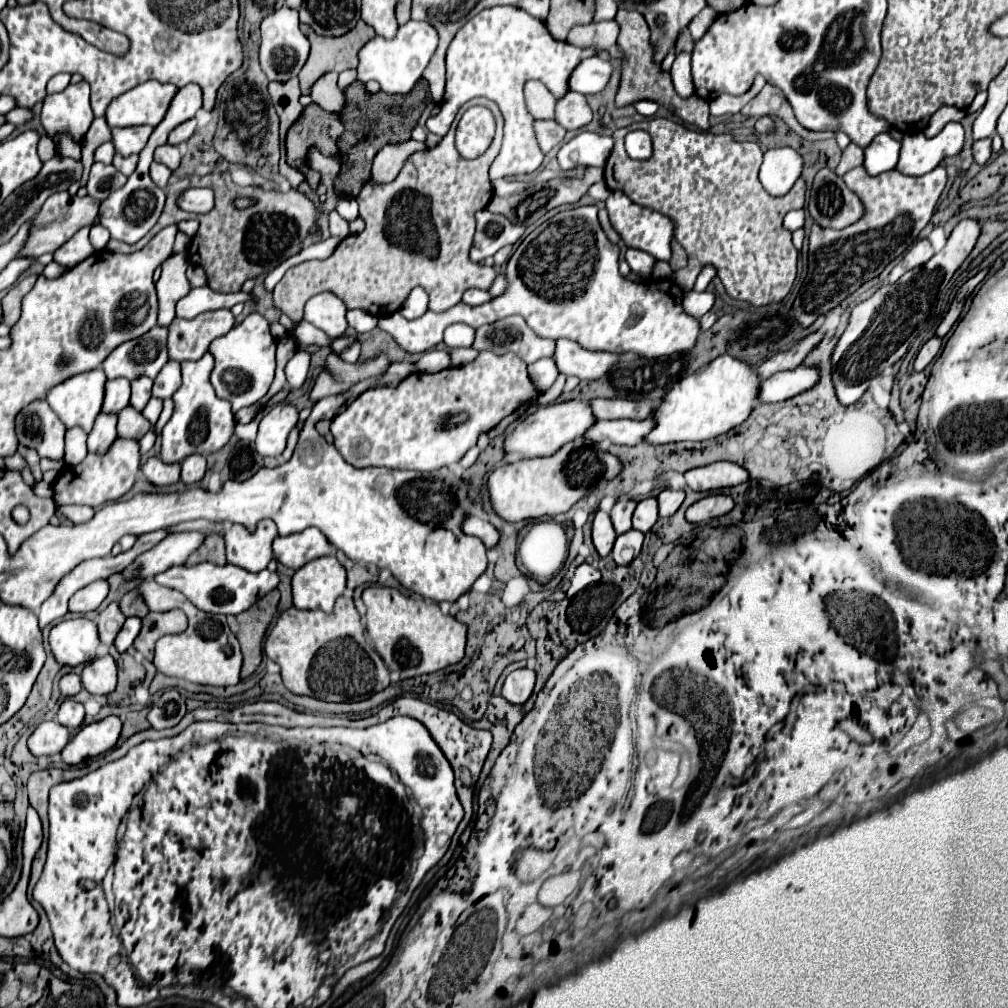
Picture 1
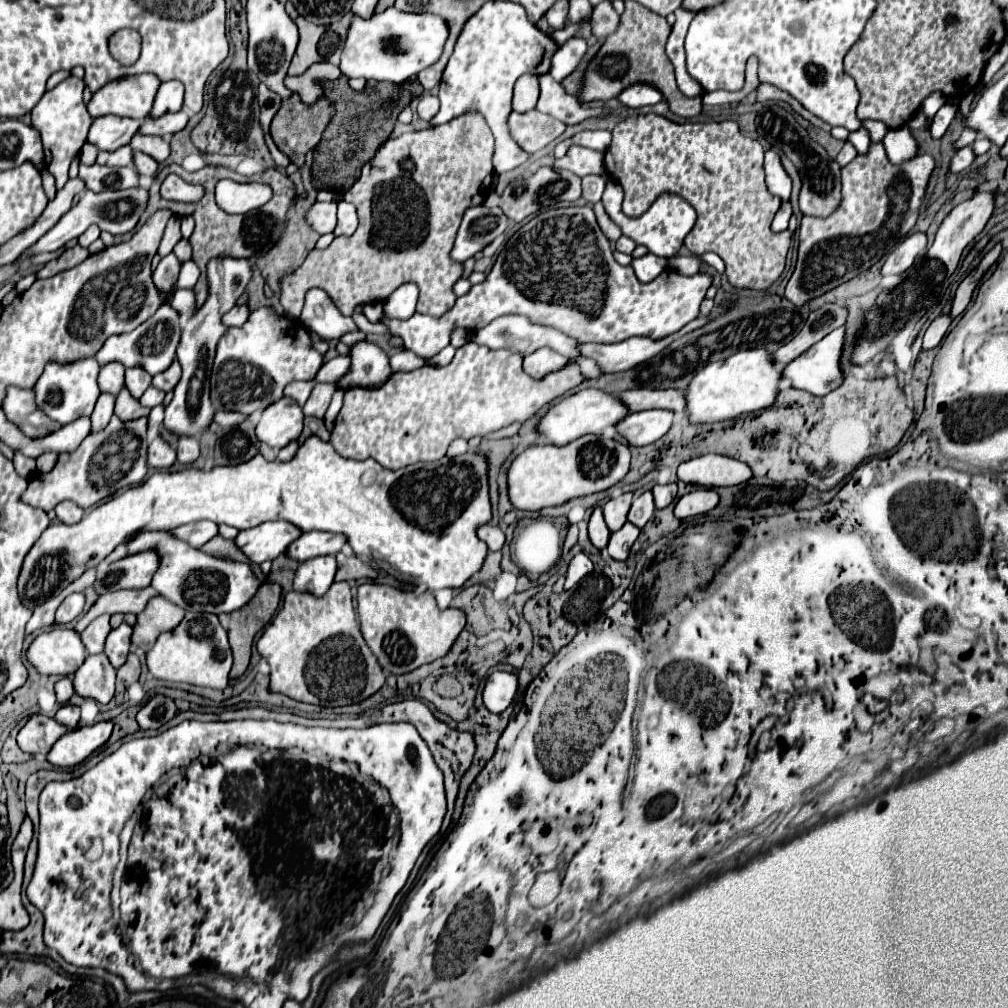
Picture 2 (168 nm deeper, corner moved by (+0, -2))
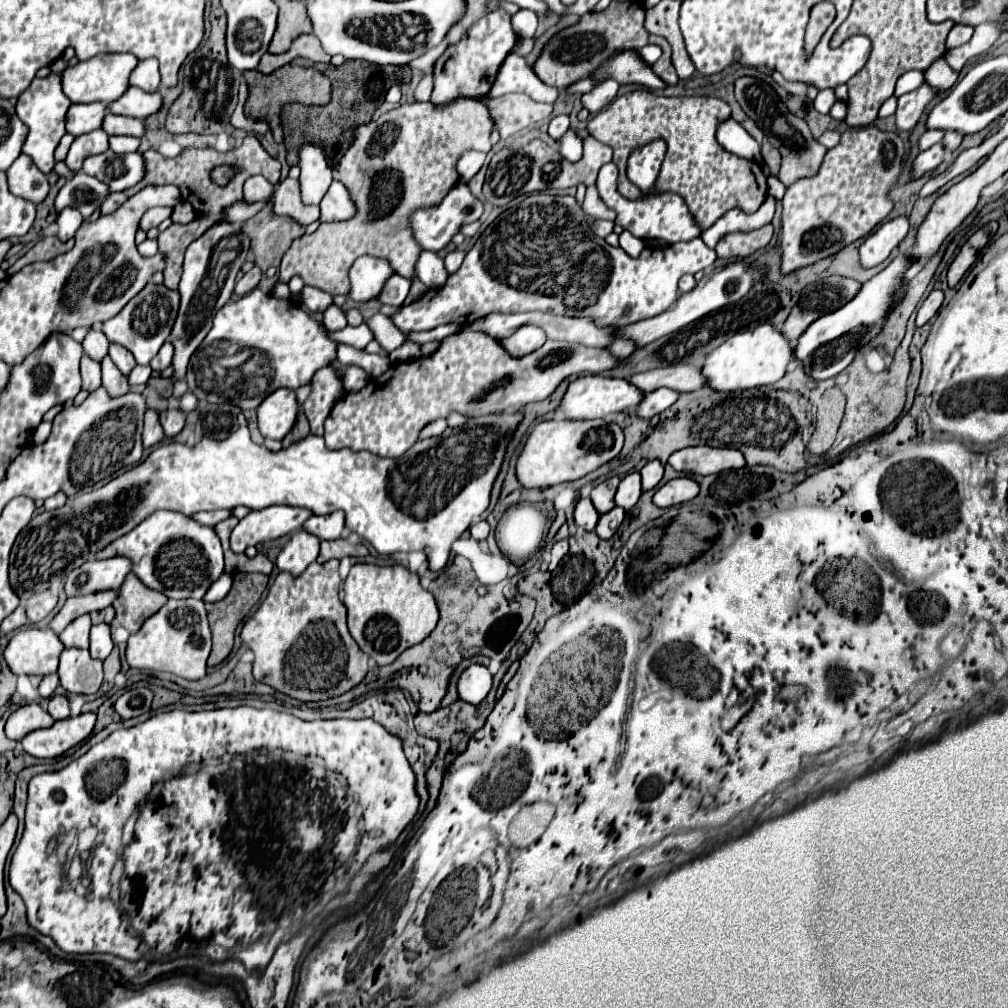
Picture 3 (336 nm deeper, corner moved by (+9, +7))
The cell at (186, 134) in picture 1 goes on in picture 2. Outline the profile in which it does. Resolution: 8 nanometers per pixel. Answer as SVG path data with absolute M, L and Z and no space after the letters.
M180 110L180 112L166 112L158 118L154 118L152 114L144 118L142 126L140 126L140 132L142 134L152 134L152 136L172 136L174 132L182 130L188 122L188 116Z

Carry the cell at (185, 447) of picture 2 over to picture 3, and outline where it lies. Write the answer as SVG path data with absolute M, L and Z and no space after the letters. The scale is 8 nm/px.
M169 409L169 411L165 411L165 413L161 413L161 425L163 425L163 429L165 429L165 435L169 437L169 439L173 439L175 435L179 435L181 431L183 431L183 427L185 427L185 413L183 411L173 411L173 409Z

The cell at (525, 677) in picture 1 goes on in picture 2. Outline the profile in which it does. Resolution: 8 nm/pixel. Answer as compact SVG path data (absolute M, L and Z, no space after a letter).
M492 672L492 674L488 674L488 678L484 682L482 702L490 712L500 714L514 700L516 688L518 688L518 680L516 680L514 674L510 674L510 672Z

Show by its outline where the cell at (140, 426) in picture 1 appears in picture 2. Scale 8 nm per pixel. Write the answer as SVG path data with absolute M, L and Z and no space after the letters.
M122 388L116 396L114 414L120 416L120 418L136 418L136 416L148 416L150 408L142 406L126 388Z

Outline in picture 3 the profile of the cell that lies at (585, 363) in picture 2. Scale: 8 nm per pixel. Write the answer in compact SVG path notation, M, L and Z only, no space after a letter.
M615 339L609 347L605 347L607 351L611 351L613 357L617 359L625 359L627 355L631 355L635 351L635 345L631 341L623 341L623 339Z

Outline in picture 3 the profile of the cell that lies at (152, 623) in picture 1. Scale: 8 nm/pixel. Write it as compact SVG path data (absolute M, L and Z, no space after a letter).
M129 573L125 583L119 589L119 599L113 603L117 611L115 619L129 633L135 633L165 603L167 603L167 597L163 593L145 587L133 573Z

